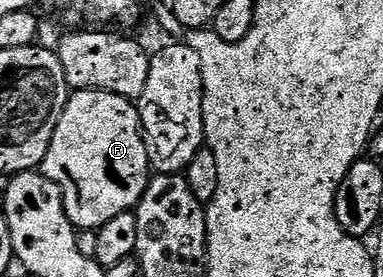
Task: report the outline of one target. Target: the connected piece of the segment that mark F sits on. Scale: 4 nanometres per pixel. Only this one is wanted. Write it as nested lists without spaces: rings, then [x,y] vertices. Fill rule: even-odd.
[[[79,89],[70,96],[67,107],[63,111],[63,119],[59,119],[59,127],[55,127],[55,135],[51,139],[51,155],[73,155],[65,153],[65,149],[77,149],[77,215],[73,228],[99,230],[117,215],[136,210],[151,180],[149,163],[149,146],[145,144],[145,134],[141,131],[141,115],[137,106],[128,97],[120,97],[114,93],[104,93],[98,89]]]

